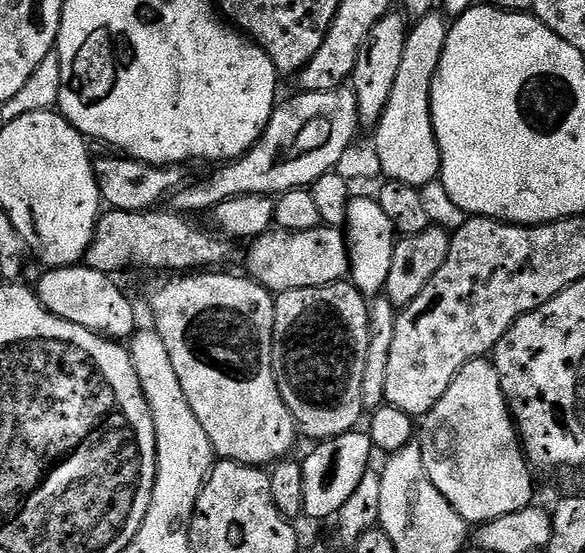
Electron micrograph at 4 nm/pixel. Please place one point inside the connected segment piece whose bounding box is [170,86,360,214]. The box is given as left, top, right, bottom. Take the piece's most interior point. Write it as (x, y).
(306, 138)

